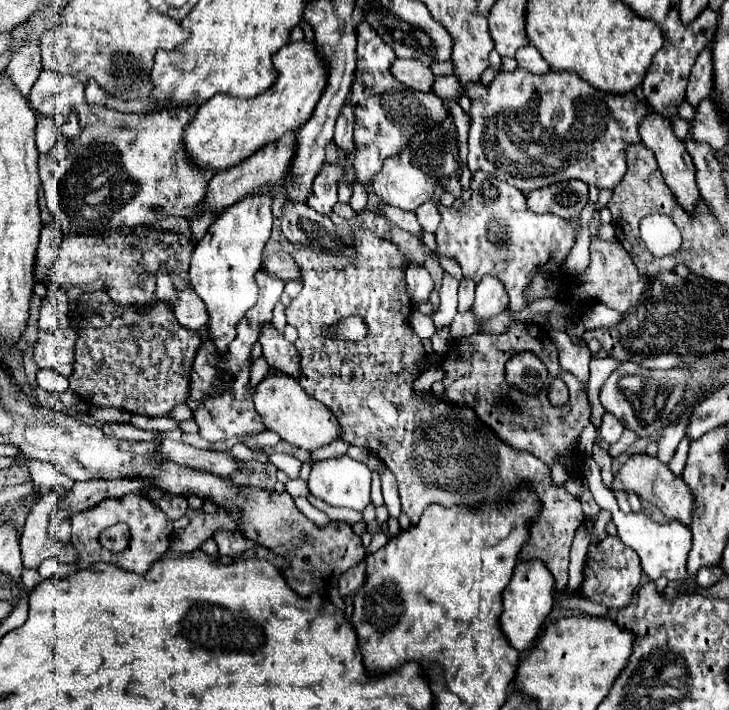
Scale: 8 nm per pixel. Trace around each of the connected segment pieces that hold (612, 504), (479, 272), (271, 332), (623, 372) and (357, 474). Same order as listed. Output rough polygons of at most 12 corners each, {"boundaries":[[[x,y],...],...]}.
{"boundaries":[[[599,466],[583,474],[621,542],[651,580],[687,580],[691,530],[643,512],[623,514]],[[485,172],[439,206],[437,254],[505,284],[513,312],[555,272],[581,220],[535,214]],[[273,328],[259,336],[271,370],[299,380],[299,352]],[[621,364],[601,388],[605,412],[633,430],[649,436],[649,426],[639,416],[619,386],[627,376]],[[349,456],[313,464],[309,490],[331,506],[363,512],[371,470]]]}

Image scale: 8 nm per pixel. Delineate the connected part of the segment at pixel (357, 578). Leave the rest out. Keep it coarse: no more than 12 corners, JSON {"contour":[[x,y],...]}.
{"contour":[[365,562],[339,578],[341,598],[351,596],[365,582]]}

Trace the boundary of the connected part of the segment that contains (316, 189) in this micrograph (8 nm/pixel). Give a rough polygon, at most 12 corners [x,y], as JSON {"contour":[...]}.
{"contour":[[325,164],[307,206],[329,216],[337,202],[341,166]]}

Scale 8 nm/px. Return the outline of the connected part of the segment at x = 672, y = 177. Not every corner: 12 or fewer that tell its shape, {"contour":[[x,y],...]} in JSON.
{"contour":[[649,108],[639,136],[685,210],[699,200],[695,164],[671,120]]}

